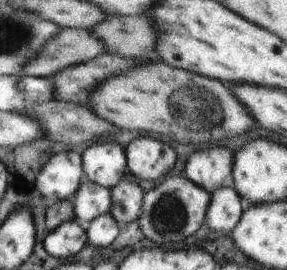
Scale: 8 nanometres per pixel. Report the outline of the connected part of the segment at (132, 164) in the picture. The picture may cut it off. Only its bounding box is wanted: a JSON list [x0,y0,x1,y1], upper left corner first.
[125,137,176,181]

